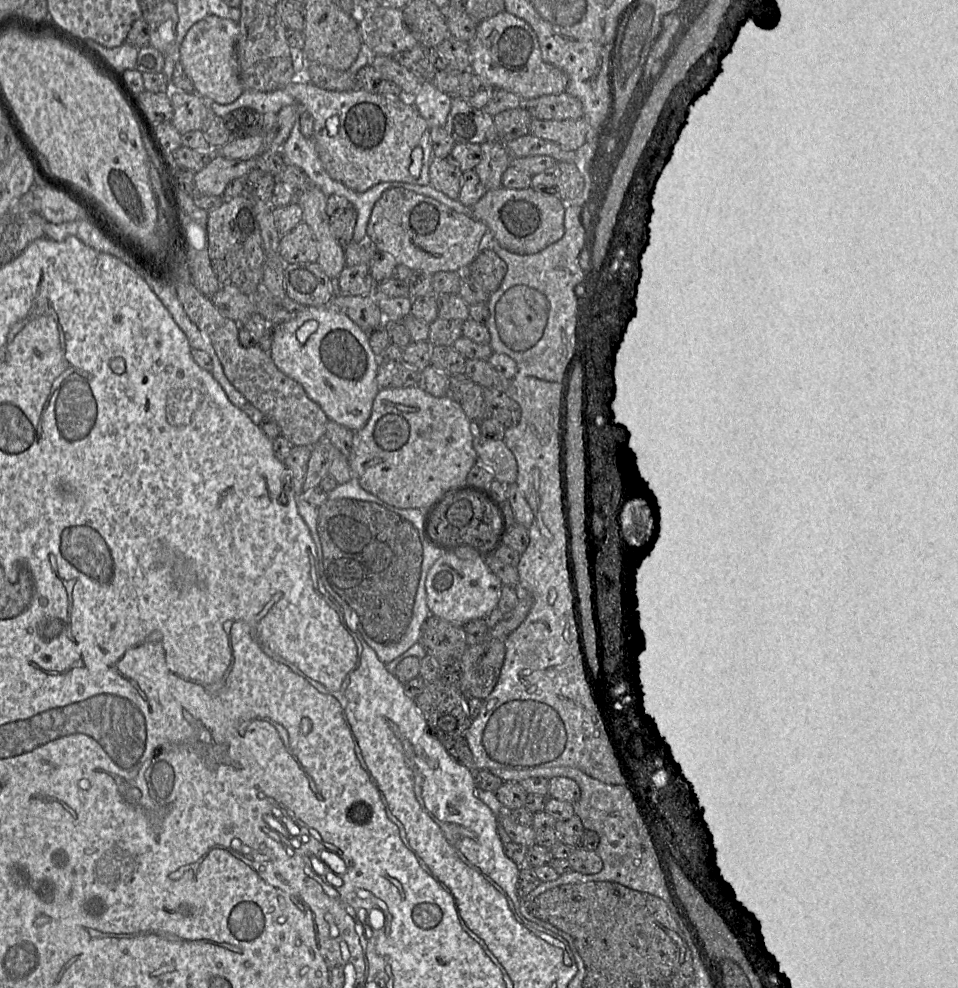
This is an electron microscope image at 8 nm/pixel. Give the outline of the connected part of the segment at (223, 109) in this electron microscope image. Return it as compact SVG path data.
M283 89L271 92L245 90L233 103L221 105L209 102L209 108L220 118L226 117L230 112L241 107L248 107L264 113L277 113L286 106L297 104L295 99Z

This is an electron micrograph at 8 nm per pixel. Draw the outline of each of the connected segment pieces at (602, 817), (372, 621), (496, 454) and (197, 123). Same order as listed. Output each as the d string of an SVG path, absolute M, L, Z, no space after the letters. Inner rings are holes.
M539 768L536 771L520 772L496 769L488 769L488 771L501 778L503 782L521 782L528 778L569 778L573 780L580 788L580 798L573 804L574 813L579 817L586 831L593 831L599 836L599 844L595 851L603 863L600 872L581 874L570 870L559 875L555 880L540 882L534 890L520 899L528 902L547 890L569 883L614 882L632 890L659 897L668 904L669 908L670 905L674 908L652 843L625 785L605 784L575 768Z
M353 498L327 499L318 508L318 535L323 559L323 582L359 616L367 635L383 645L398 643L407 632L422 571L423 546L409 520L383 506Z
M476 435L473 447L477 453L477 462L493 473L494 480L504 484L516 483L517 461L504 441Z
M171 89L170 100L173 107L171 124L179 132L202 131L206 114L206 100L197 93L186 93Z

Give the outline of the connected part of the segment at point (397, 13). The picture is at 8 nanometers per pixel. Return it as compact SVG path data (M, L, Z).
M381 4L357 15L360 37L372 55L393 56L419 43L406 23L402 9Z

